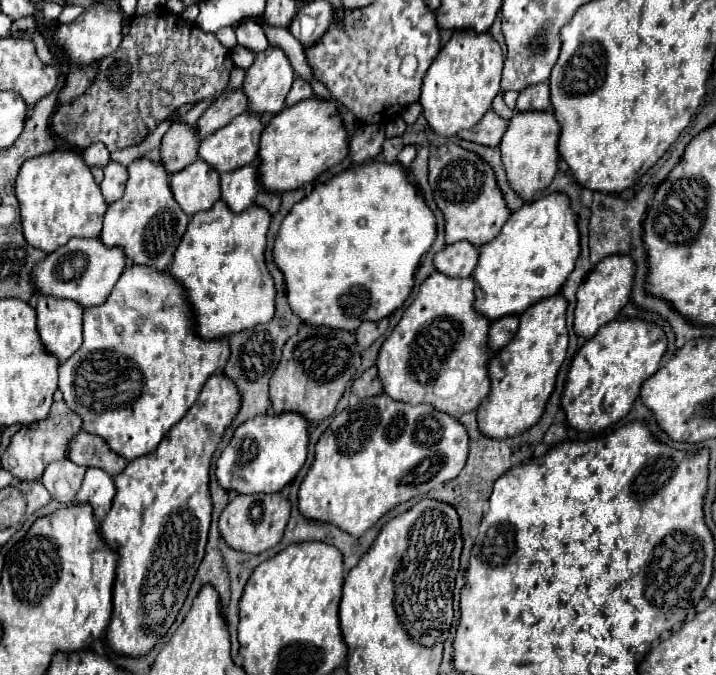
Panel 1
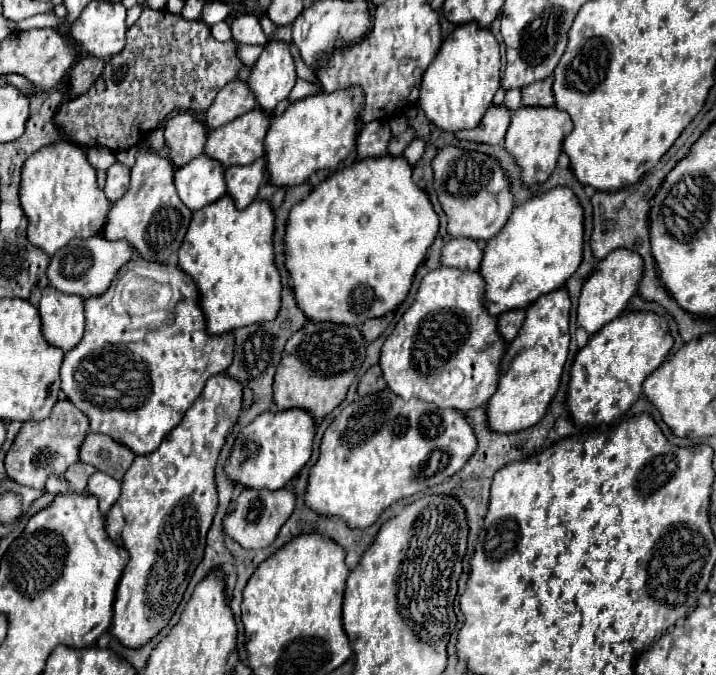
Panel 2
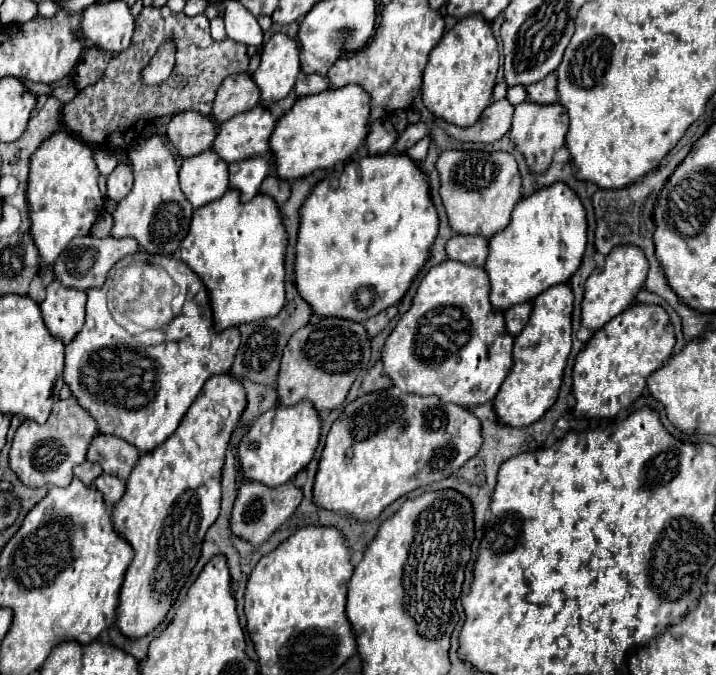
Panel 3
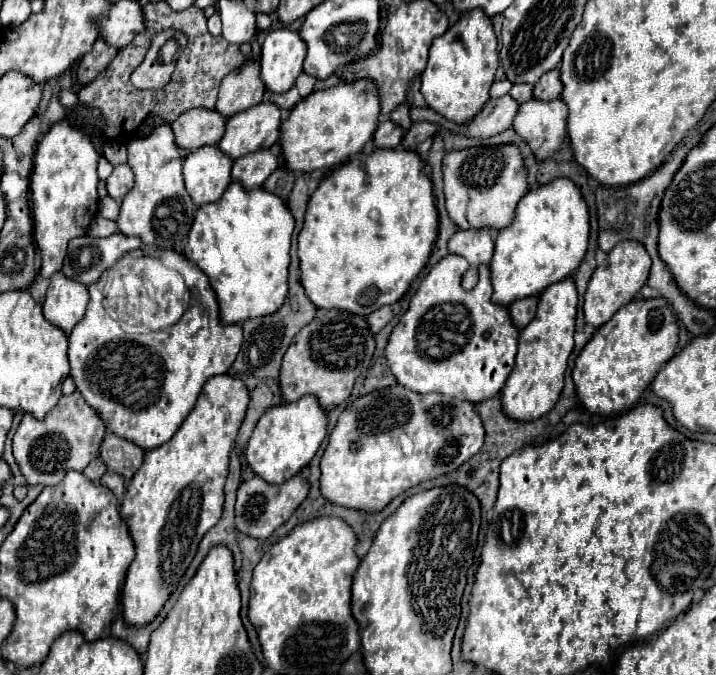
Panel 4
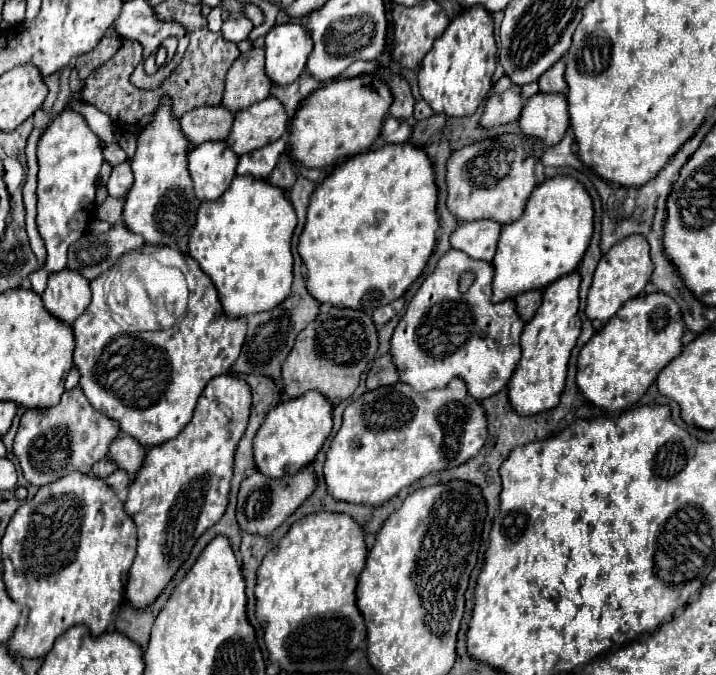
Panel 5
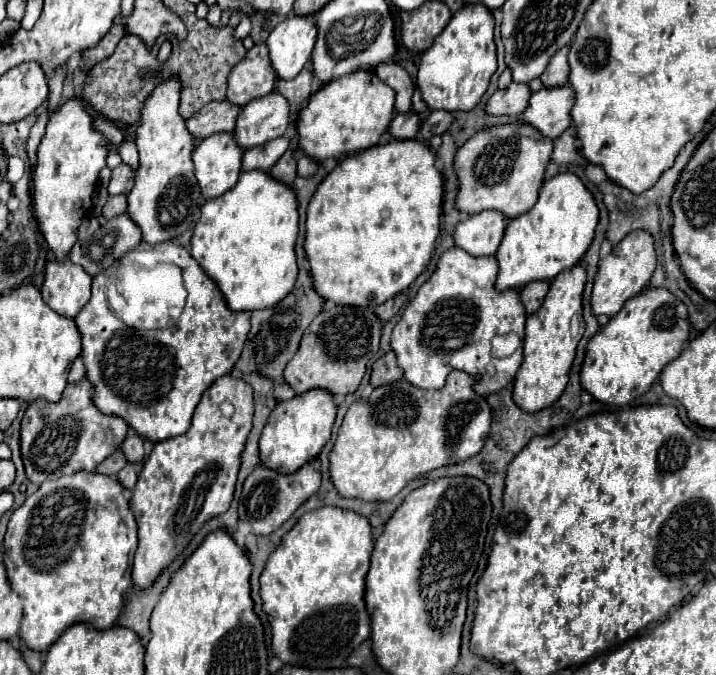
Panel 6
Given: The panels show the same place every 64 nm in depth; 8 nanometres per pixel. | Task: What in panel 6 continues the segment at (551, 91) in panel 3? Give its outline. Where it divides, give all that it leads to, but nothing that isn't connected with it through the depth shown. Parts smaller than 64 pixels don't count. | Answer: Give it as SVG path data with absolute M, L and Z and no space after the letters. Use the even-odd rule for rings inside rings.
M570 44L560 48L560 52L556 52L556 56L552 56L552 64L548 64L548 68L544 70L544 76L540 76L546 88L568 84L568 72L570 72L570 64L566 60L568 48L570 48Z

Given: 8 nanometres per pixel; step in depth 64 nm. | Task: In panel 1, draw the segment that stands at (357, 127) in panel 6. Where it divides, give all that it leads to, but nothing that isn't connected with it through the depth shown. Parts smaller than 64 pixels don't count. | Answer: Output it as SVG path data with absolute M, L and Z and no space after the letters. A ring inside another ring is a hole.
M308 98L284 108L268 120L260 138L260 180L268 192L302 188L324 170L340 164L348 156L348 132L334 100Z

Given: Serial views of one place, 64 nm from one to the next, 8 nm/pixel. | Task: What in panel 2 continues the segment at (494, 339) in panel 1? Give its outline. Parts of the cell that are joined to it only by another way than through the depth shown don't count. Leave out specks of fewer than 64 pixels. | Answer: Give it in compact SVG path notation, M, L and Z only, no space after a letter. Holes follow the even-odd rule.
M520 308L520 312L504 312L504 316L498 316L498 330L506 342L514 340L514 336L524 324L524 316L526 316L524 308Z

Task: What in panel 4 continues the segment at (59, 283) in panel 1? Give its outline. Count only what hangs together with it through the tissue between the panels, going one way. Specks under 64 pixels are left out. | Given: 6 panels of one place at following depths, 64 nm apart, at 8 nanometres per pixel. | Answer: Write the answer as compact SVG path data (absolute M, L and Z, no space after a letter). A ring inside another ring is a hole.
M114 232L108 238L92 238L90 234L74 238L68 244L68 254L64 258L62 274L90 286L120 256L140 246L142 246L140 238L124 236L122 232Z

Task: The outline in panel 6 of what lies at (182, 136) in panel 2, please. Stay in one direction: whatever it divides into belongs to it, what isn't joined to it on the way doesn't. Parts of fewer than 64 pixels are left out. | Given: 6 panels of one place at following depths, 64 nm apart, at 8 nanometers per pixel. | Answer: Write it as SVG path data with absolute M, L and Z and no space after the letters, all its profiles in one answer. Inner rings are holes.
M230 100L212 102L200 108L192 118L188 118L186 128L200 140L216 132L232 132L238 114L240 114L240 106L232 104Z

